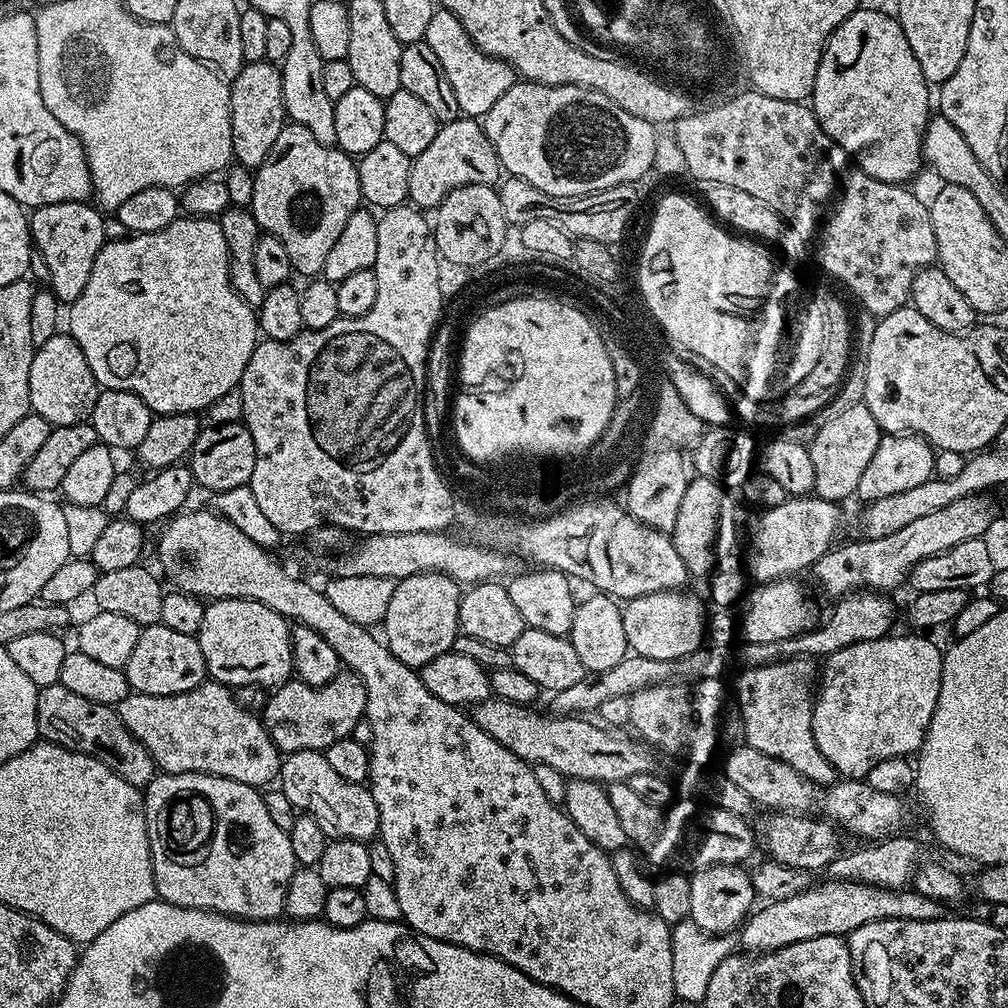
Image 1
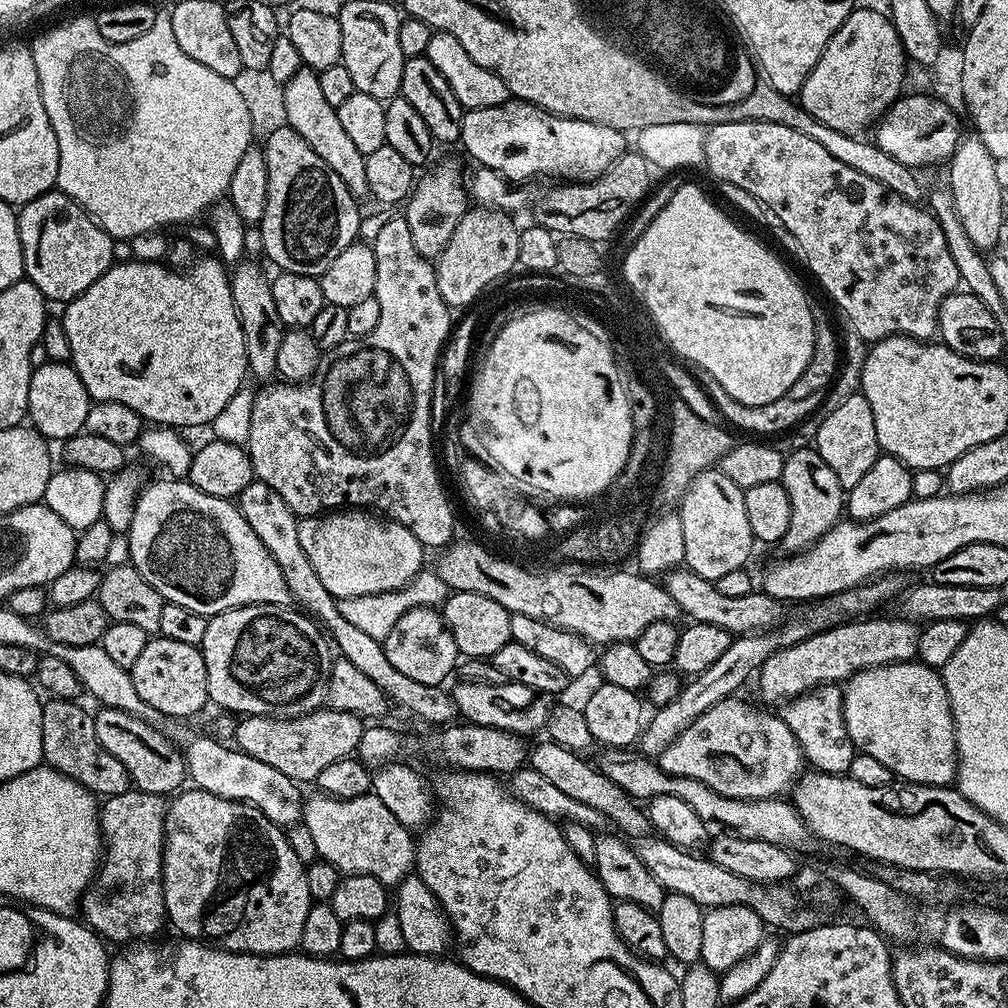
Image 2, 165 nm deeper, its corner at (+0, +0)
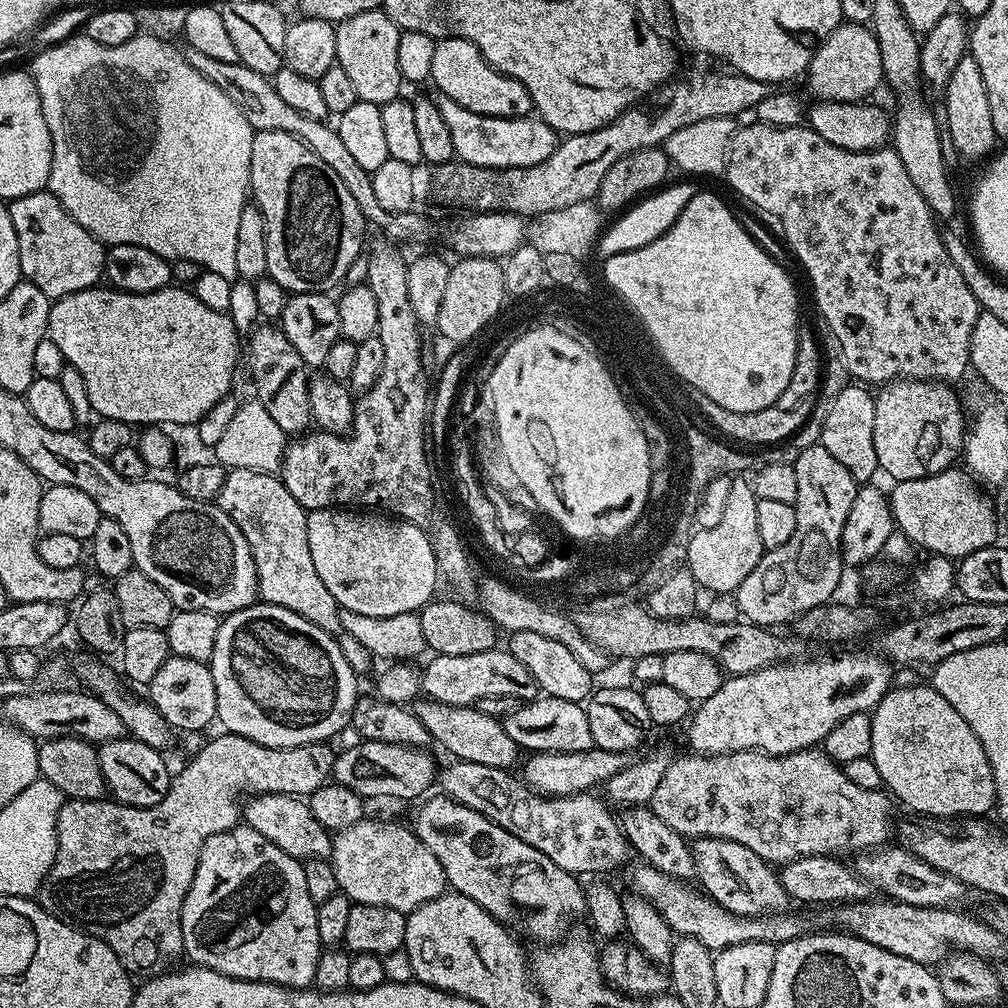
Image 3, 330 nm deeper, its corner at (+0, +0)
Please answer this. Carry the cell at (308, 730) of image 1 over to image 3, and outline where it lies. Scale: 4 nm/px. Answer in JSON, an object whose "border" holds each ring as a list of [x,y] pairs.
{"border":[[[233,732],[219,735],[208,738],[201,752],[188,761],[186,768],[171,777],[166,798],[154,806],[139,808],[111,798],[65,799],[62,810],[58,810],[56,857],[40,887],[38,903],[64,924],[78,926],[106,942],[130,974],[163,974],[175,965],[172,963],[176,959],[184,956],[182,902],[186,902],[186,894],[194,882],[200,851],[214,834],[222,834],[241,823],[240,795],[243,792],[306,798],[329,783],[332,775],[334,752],[328,749],[327,743],[271,748],[250,742],[250,738],[242,738]]]}

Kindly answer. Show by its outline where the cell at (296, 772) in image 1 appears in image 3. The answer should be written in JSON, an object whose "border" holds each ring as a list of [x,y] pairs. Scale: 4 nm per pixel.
{"border":[[[365,818],[332,836],[330,863],[340,892],[353,904],[390,906],[405,914],[438,898],[448,888],[442,862],[426,850],[411,827]]]}

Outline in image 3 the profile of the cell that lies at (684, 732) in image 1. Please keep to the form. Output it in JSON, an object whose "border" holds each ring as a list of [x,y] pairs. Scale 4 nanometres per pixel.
{"border":[[[805,750],[802,752],[791,752],[785,756],[768,756],[764,752],[727,752],[721,756],[698,756],[687,754],[671,761],[668,769],[662,774],[662,782],[658,782],[658,790],[654,790],[654,798],[651,802],[651,810],[670,826],[670,830],[678,830],[686,838],[726,838],[730,842],[742,842],[749,850],[754,850],[758,858],[768,861],[773,866],[789,864],[791,860],[797,860],[803,856],[836,856],[844,854],[840,852],[852,852],[859,854],[869,850],[875,850],[889,843],[888,835],[893,835],[894,820],[892,824],[892,804],[889,793],[884,790],[862,790],[846,778],[843,767],[835,760],[830,759],[827,754],[820,750]]]}

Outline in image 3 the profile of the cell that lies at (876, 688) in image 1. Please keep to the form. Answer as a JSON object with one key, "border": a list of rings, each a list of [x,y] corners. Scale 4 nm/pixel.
{"border":[[[919,682],[909,688],[893,687],[877,702],[870,715],[872,717],[872,755],[870,758],[874,762],[874,766],[878,766],[878,774],[882,774],[884,788],[897,801],[900,799],[906,807],[913,808],[913,813],[937,818],[984,818],[987,817],[988,811],[996,808],[996,783],[990,766],[990,758],[986,758],[986,750],[982,750],[982,742],[978,742],[974,730],[970,730],[970,726],[966,726],[966,718],[962,718],[962,714],[958,714],[958,710],[954,710],[954,706],[950,706],[950,702],[946,702],[946,698],[942,694],[938,694],[936,688],[924,682]]]}

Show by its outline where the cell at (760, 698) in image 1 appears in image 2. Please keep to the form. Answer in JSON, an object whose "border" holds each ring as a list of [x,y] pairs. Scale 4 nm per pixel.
{"border":[[[821,684],[803,696],[795,697],[783,705],[782,719],[794,734],[798,746],[804,752],[804,759],[815,771],[828,772],[831,776],[842,776],[847,773],[850,762],[858,755],[856,747],[852,745],[850,734],[846,730],[844,717],[844,693],[840,684]]]}

